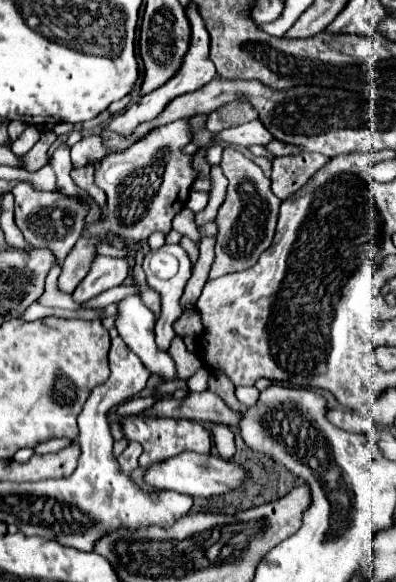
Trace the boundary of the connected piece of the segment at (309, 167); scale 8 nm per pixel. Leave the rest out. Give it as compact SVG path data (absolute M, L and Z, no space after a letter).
M302 153L278 157L272 161L272 193L280 199L294 195L324 163L328 161L322 153Z

